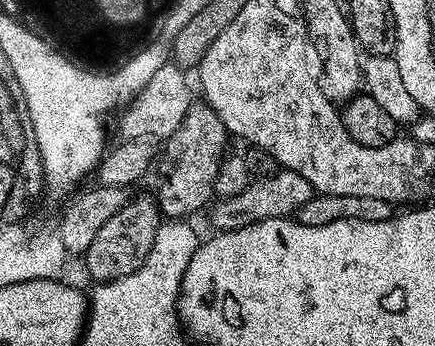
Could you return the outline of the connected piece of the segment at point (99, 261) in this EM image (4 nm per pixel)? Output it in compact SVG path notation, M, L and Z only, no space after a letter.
M152 197L137 198L126 201L123 208L119 208L119 212L115 212L115 216L111 216L111 220L107 220L107 224L103 224L103 228L99 228L99 233L95 235L95 240L91 240L91 248L87 248L83 255L85 261L85 270L93 277L94 283L110 282L111 280L119 280L123 276L131 276L131 272L138 270L140 266L149 259L151 248L155 244L155 232L161 226L163 215L157 209L157 203Z

